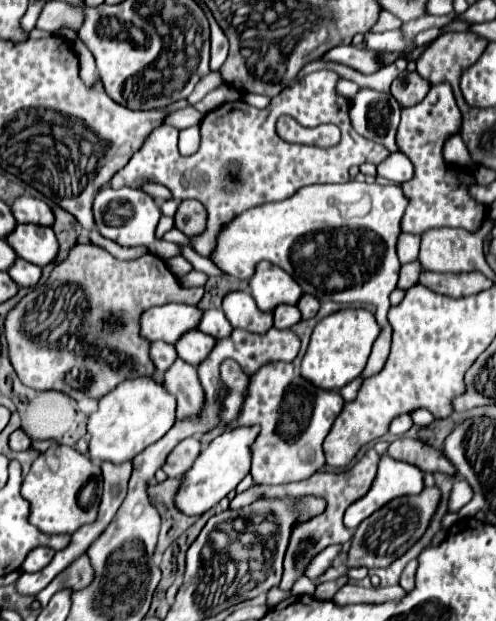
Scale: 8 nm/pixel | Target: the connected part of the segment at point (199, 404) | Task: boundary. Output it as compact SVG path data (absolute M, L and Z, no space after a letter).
M177 358L165 372L165 386L167 390L171 390L171 394L177 396L177 418L199 414L199 410L203 408L203 388L199 386L199 378L195 378L195 366L189 366L181 358Z

